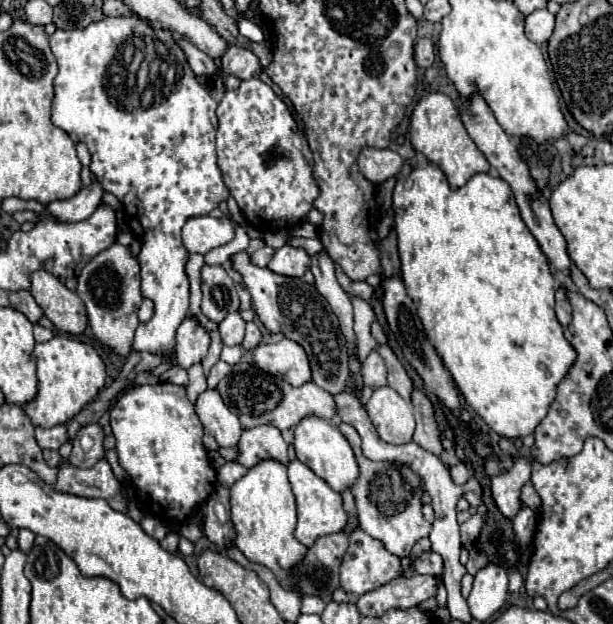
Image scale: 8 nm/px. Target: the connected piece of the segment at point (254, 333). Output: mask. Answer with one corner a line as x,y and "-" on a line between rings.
246,323
246,337
244,337
244,341
242,341
242,347
252,351
254,347
260,345
260,339
262,339
260,329
258,329
254,323

